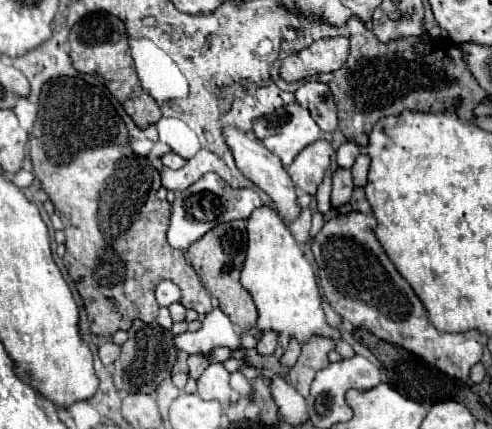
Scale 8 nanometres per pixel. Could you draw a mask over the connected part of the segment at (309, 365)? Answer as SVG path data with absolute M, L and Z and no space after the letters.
M311 337L311 341L303 343L301 357L289 371L291 385L297 389L297 393L301 393L303 397L309 395L309 387L311 387L315 373L329 365L327 353L333 349L335 345L333 345L333 339L329 337Z

